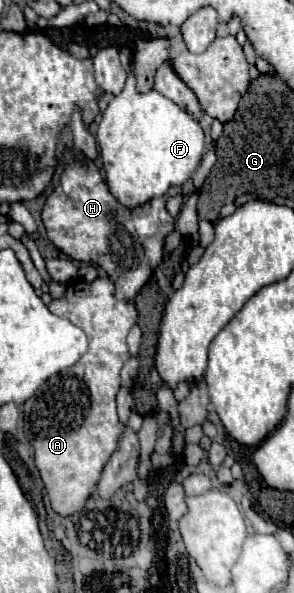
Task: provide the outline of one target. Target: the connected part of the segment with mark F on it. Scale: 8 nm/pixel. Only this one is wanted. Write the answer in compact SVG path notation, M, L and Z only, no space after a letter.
M120 49L120 61L128 68L124 90L108 102L98 124L96 140L106 170L110 192L128 208L136 208L152 198L168 192L172 186L182 186L200 164L204 154L204 130L186 108L166 100L156 90L140 94L132 70L132 51Z

